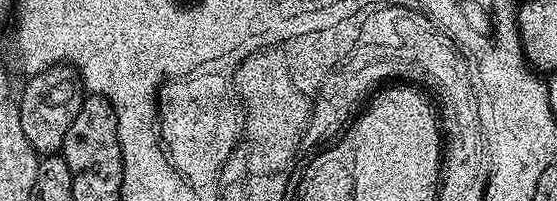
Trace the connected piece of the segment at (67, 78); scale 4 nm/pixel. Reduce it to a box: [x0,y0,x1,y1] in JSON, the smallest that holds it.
[24,63,86,157]

